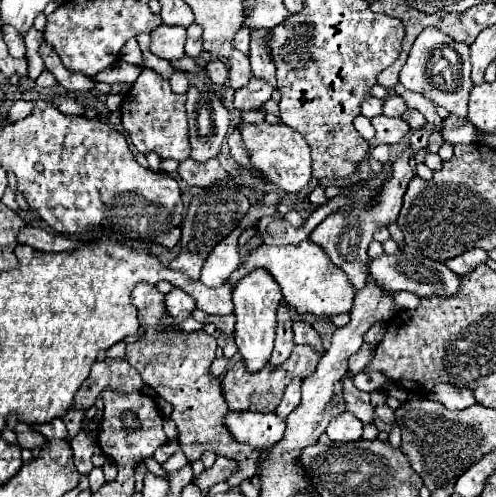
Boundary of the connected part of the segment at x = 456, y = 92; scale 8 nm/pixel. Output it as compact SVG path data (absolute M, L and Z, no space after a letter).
M436 28L422 30L410 50L408 62L400 72L400 84L412 92L424 94L436 106L444 106L448 112L468 120L468 96L474 86L470 80L470 48L466 48L466 44L450 40Z

